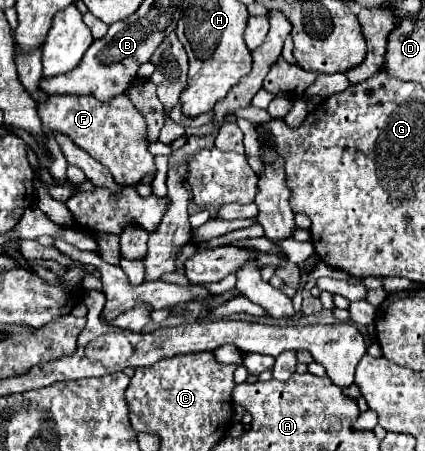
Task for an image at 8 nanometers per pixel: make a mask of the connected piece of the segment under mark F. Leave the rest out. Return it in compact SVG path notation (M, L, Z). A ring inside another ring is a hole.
M128 93L116 95L110 103L102 103L92 95L56 95L40 103L38 111L44 129L64 131L78 147L108 167L116 183L134 187L144 175L156 175L154 155L148 151L146 121L128 99Z

